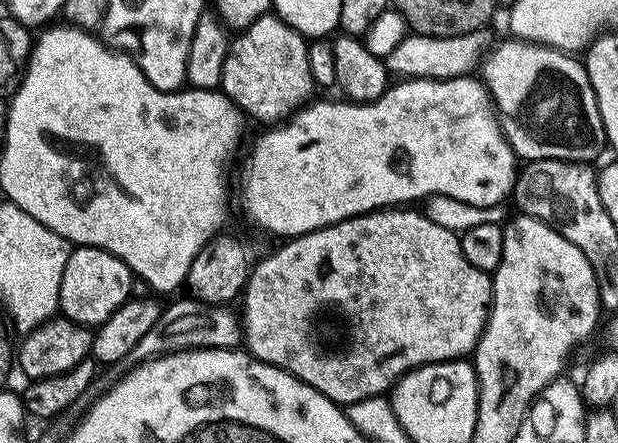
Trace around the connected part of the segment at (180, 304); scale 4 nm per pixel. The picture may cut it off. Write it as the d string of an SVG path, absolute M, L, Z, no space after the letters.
M184 299L177 301L174 305L166 304L162 308L158 322L143 336L143 339L132 347L131 351L117 362L110 364L104 371L98 372L96 381L93 381L75 399L73 409L84 410L93 404L118 377L129 372L135 365L142 365L152 357L162 357L165 353L177 353L181 349L235 349L243 341L243 321L240 316L232 313L232 308L225 305L209 305L205 301L194 301Z

